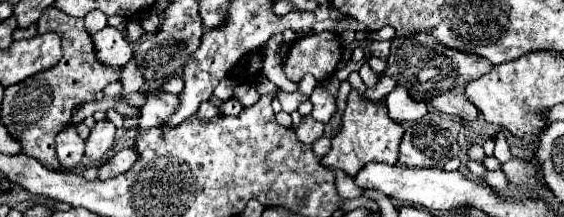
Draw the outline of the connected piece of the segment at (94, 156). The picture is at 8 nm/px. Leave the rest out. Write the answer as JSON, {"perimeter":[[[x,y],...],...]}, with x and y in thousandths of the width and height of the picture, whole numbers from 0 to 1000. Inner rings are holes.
{"perimeter":[[[174,558],[152,641],[149,724],[156,724],[163,751],[181,751],[202,668],[202,613],[206,585],[195,558]]]}

